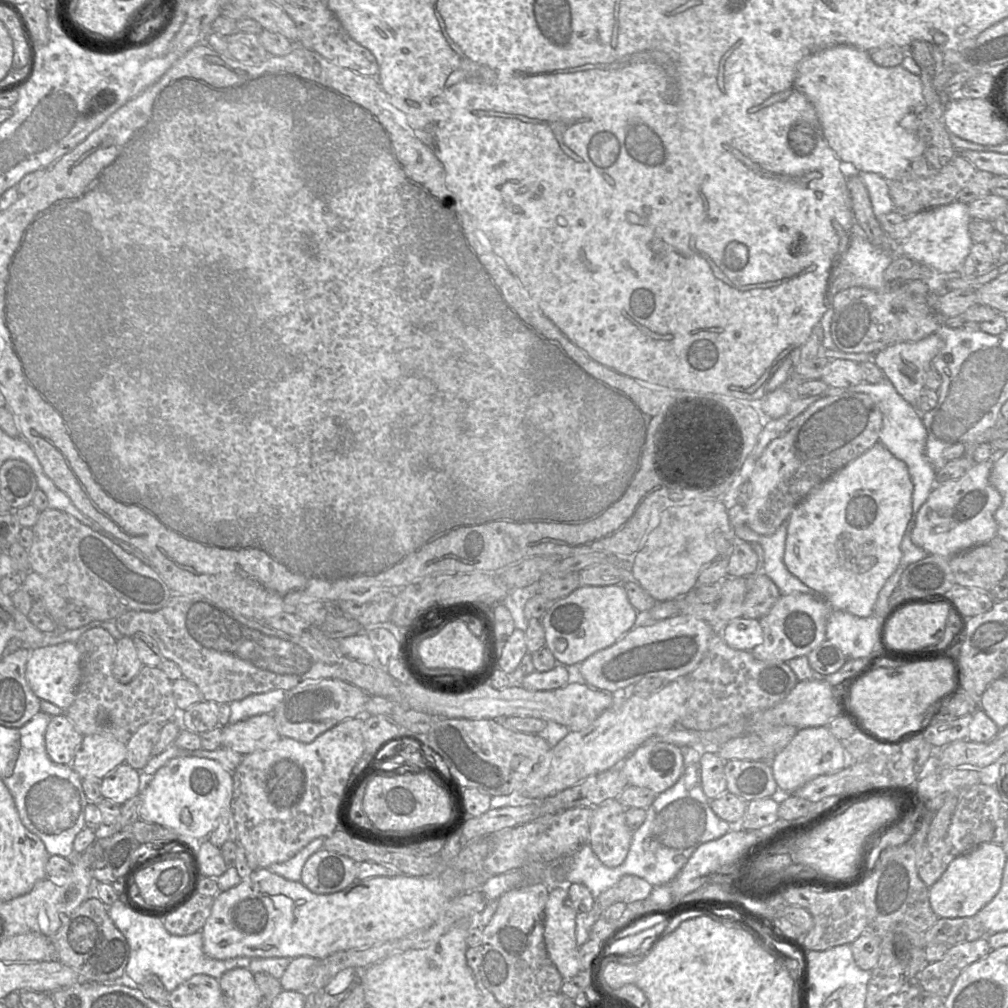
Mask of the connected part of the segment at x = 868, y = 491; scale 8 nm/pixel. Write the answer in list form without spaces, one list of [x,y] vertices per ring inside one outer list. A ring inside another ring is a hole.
[[[880,442],[815,487],[788,517],[784,564],[803,584],[823,597],[831,609],[857,617],[874,613],[878,594],[897,569],[900,544],[912,514],[913,483],[907,465]]]

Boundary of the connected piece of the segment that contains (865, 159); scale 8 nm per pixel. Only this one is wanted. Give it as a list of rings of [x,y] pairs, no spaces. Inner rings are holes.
[[[836,45],[805,58],[797,70],[799,91],[814,104],[822,121],[826,138],[839,159],[854,165],[858,172],[876,173],[892,181],[909,172],[911,163],[921,156],[925,145],[919,136],[920,120],[926,109],[923,83],[901,65],[885,68],[876,65],[868,51]]]

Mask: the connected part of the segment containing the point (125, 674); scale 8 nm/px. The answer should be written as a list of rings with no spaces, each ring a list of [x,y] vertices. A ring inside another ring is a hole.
[[[123,636],[116,641],[113,675],[122,684],[130,683],[140,672],[143,664],[138,657],[131,637]]]

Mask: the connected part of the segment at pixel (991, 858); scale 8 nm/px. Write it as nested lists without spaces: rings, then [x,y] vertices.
[[[983,843],[968,853],[955,858],[947,867],[939,880],[929,888],[929,902],[932,910],[939,918],[973,917],[987,905],[1001,887],[1002,875],[1007,856],[1001,845]]]

